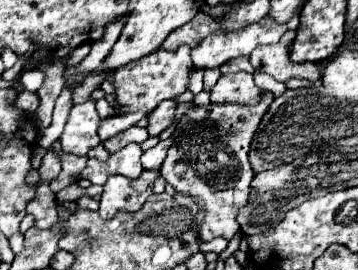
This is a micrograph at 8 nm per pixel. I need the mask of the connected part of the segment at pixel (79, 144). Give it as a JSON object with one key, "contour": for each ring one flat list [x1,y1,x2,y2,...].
{"contour":[[87,100,71,108,65,130,59,138,61,150,67,154,85,156,93,146,99,144,97,128,99,128,99,114,95,110,95,100]]}

